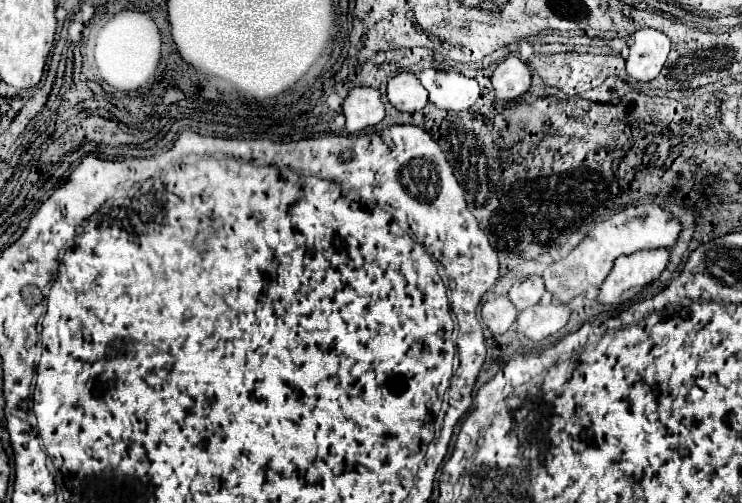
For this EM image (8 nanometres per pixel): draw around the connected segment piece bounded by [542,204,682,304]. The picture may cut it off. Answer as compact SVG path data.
M638 204L628 206L620 212L616 212L612 218L596 224L586 238L562 260L550 264L544 270L544 282L546 290L552 292L554 300L562 300L570 304L578 294L586 292L588 286L600 286L606 276L610 274L614 260L622 254L632 254L646 248L662 248L676 244L678 236L682 232L682 224L678 218L674 218L668 210L664 210L658 204Z

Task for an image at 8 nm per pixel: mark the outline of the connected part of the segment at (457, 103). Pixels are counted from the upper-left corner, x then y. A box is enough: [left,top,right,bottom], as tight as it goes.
[420,68,480,110]

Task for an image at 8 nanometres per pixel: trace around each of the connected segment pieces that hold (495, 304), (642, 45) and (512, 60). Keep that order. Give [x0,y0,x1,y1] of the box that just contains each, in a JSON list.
[[480,296,518,334],[626,28,670,82],[492,56,530,102]]

